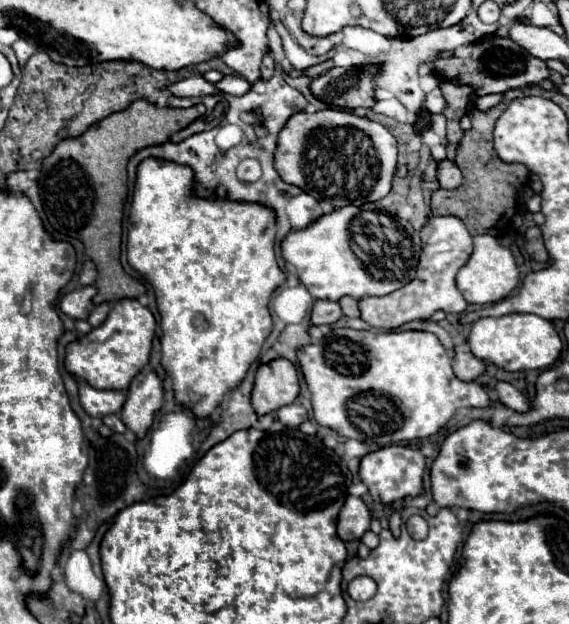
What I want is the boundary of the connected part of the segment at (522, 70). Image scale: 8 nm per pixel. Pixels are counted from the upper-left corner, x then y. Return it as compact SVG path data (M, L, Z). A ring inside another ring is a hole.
M492 38L484 44L476 44L472 54L468 58L438 58L436 62L430 64L432 72L440 74L440 80L456 80L462 86L472 86L476 96L486 96L486 94L504 94L508 90L524 88L524 86L534 86L542 80L548 78L550 70L544 64L544 60L538 60L530 56L526 50L516 46L510 38Z

